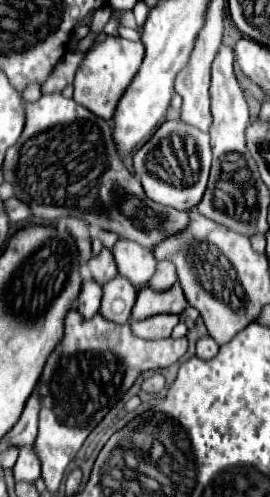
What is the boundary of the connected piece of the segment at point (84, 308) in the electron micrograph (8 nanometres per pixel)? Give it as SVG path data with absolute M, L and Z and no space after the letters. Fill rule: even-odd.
M92 278L84 280L82 292L78 296L78 312L88 320L100 310L100 300L102 300L102 286L96 284Z

